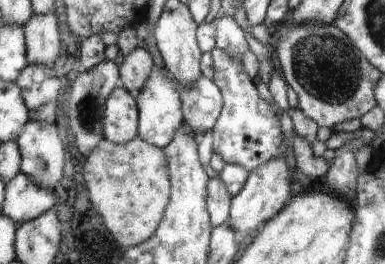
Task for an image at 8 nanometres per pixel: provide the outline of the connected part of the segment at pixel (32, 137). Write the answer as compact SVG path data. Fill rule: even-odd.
M28 121L16 139L22 152L21 173L53 192L63 179L65 149L54 125Z

